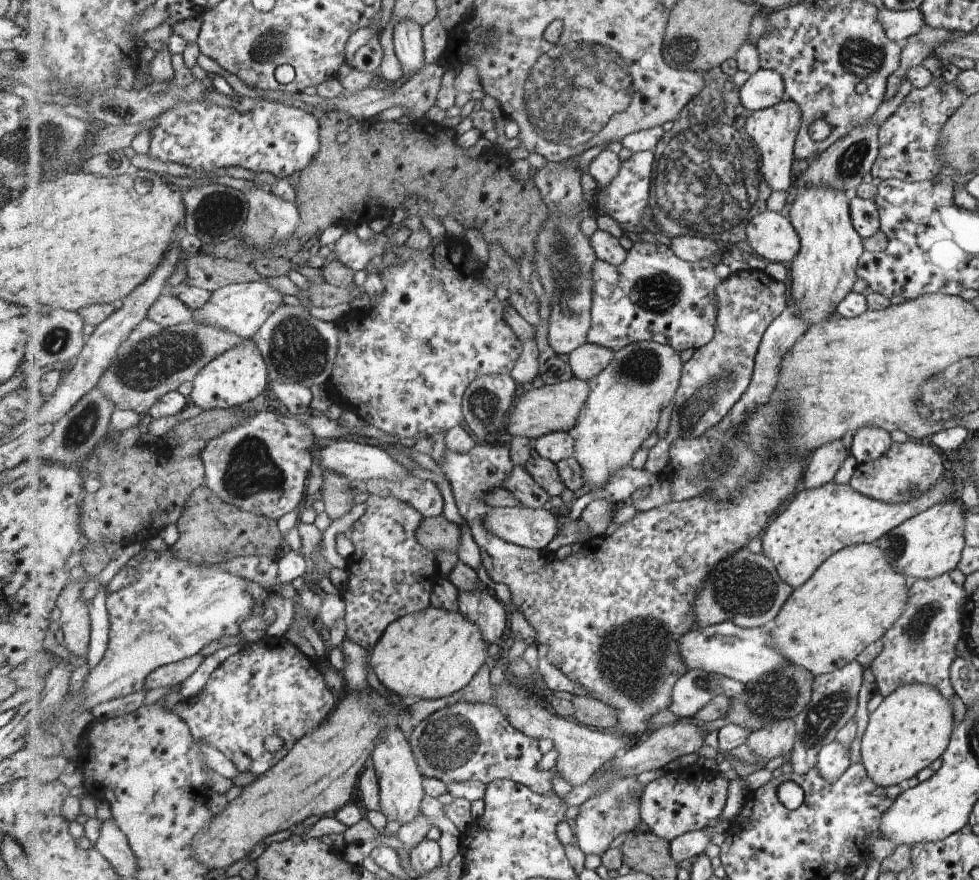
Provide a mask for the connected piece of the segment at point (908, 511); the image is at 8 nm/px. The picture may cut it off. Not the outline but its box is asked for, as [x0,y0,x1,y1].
[761,475,957,589]

